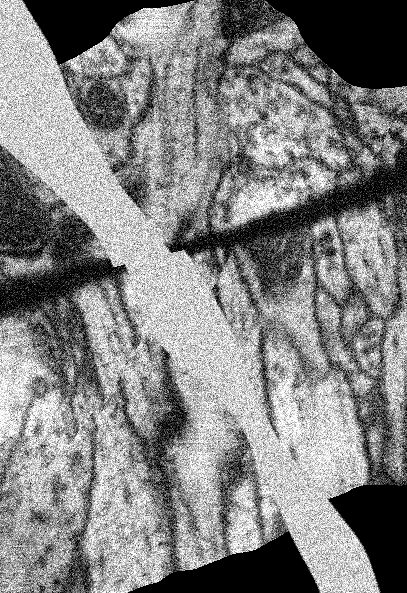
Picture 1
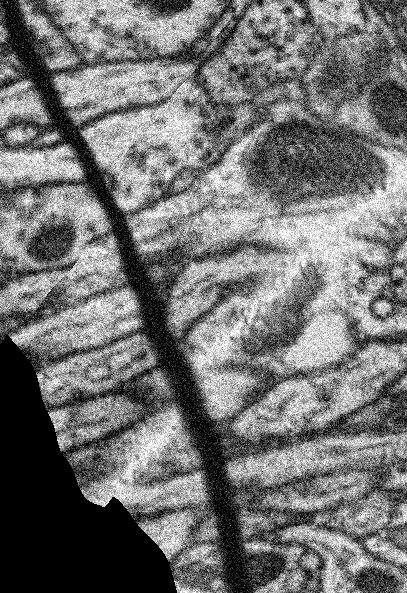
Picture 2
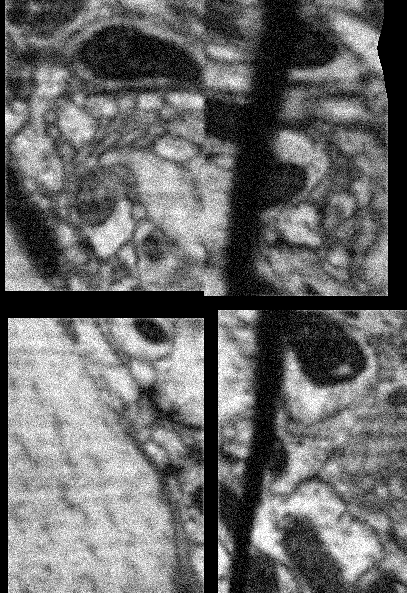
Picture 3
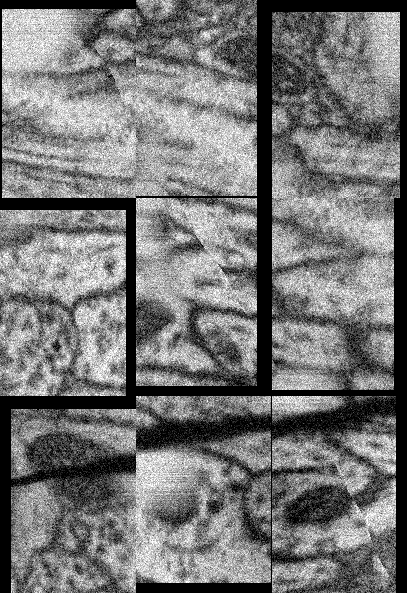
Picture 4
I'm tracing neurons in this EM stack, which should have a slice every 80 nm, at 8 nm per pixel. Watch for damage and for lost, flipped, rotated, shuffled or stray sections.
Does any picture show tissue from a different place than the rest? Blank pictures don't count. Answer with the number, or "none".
3

